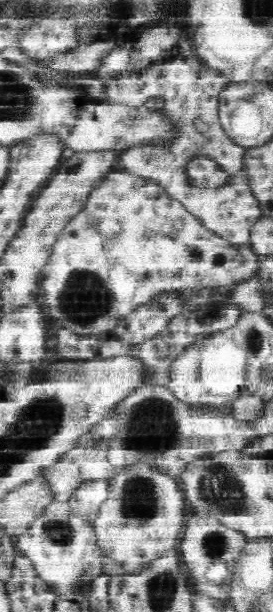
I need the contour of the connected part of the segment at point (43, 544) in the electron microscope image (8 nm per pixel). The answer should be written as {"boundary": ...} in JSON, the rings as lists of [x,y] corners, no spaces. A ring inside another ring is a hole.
{"boundary":[[[67,501],[51,502],[43,513],[29,524],[25,533],[17,535],[17,549],[29,557],[35,565],[35,571],[47,583],[55,583],[55,587],[67,587],[67,591],[83,591],[95,576],[99,567],[100,551],[95,543],[94,527],[90,521],[81,521],[83,517],[71,509]]]}

